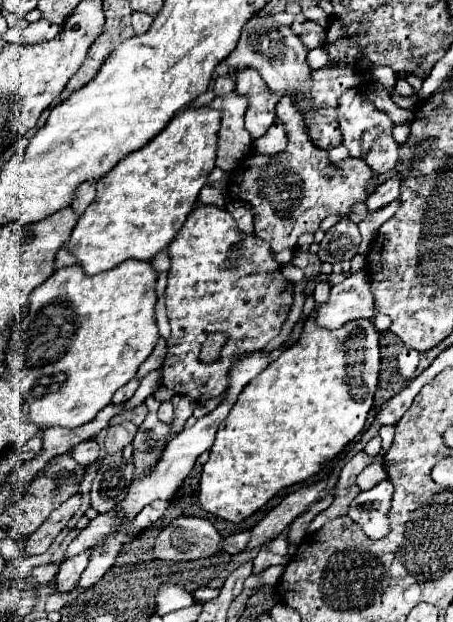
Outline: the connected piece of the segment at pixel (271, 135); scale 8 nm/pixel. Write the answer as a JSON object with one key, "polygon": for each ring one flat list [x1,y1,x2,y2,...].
{"polygon":[[276,119,274,125,260,139,252,141,252,149,256,153,270,155,270,157,282,153,286,149,286,131,284,131,284,125]]}

